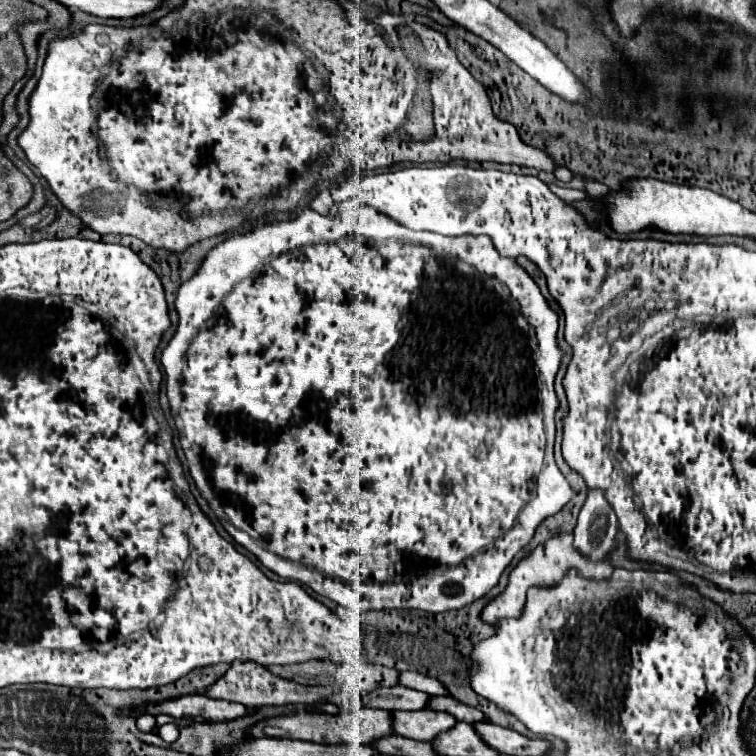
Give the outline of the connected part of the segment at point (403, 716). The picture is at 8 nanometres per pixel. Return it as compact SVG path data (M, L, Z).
M421 709L421 711L393 711L395 733L417 739L417 741L433 741L445 729L453 729L457 723L455 717L443 711Z

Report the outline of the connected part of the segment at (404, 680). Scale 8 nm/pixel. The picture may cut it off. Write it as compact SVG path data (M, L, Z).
M405 671L399 675L399 683L409 687L409 689L415 689L415 691L423 691L423 693L429 693L429 695L451 695L443 683L439 683L437 679L433 677L427 677L427 675L421 675L421 673L411 673L411 671Z

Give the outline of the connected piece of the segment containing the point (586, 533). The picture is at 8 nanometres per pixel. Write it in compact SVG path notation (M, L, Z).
M589 491L589 497L579 513L573 531L575 549L587 555L589 561L603 561L615 545L617 517L601 491Z

